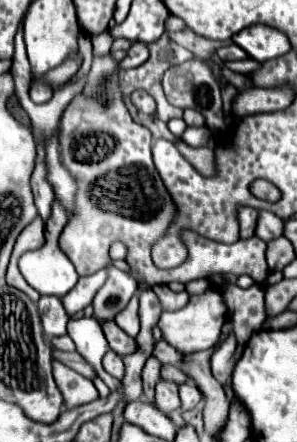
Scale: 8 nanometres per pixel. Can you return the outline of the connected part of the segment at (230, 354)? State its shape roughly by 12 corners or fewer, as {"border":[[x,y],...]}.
{"border":[[230,333],[210,357],[212,375],[230,381],[236,337]]}

